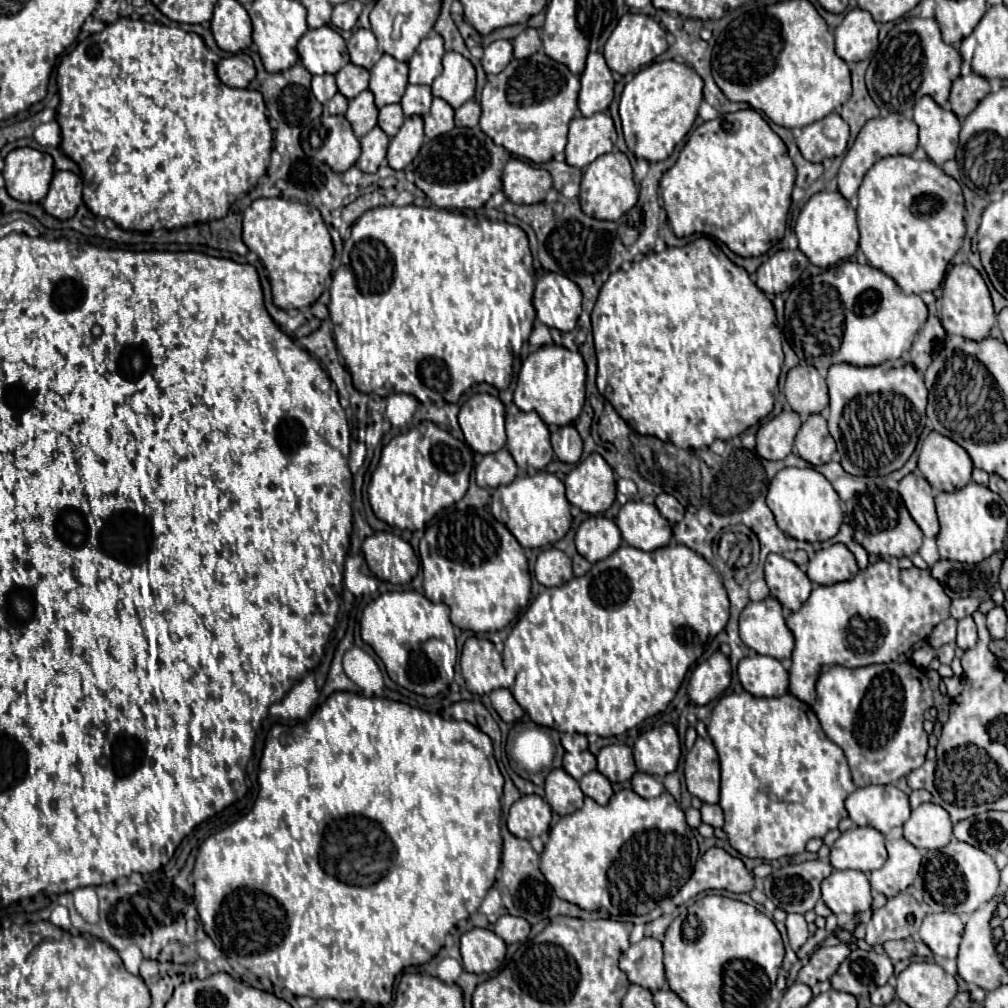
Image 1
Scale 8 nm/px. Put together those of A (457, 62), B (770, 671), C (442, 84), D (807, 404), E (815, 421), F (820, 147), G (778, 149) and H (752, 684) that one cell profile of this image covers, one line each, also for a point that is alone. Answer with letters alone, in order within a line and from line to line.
A C
B H
D
E
F
G

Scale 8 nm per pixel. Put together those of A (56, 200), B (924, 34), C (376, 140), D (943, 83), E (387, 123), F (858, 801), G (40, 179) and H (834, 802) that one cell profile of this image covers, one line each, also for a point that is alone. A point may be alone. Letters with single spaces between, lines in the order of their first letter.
A
B D
C
E
F
G
H

